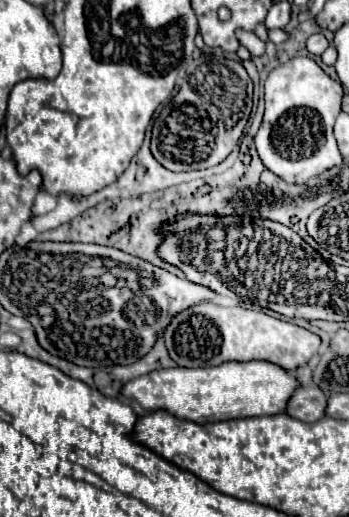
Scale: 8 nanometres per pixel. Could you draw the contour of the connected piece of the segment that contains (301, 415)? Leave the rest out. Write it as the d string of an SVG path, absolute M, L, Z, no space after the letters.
M299 387L287 401L285 413L293 419L313 423L323 417L327 395L319 387Z

